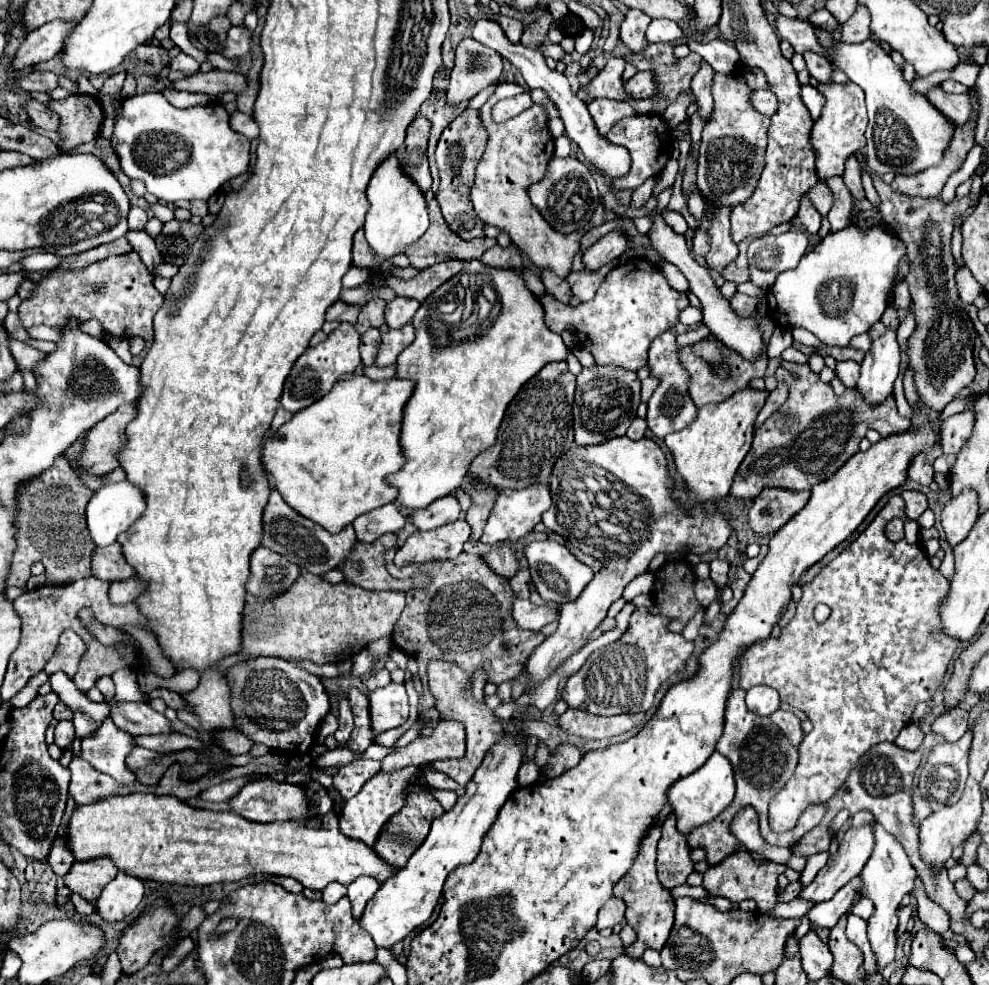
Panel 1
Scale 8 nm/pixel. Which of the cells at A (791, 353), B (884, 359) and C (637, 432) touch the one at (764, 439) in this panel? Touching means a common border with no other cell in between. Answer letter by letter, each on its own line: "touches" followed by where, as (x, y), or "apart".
A: touches (795, 362)
B: touches (867, 402)
C: apart

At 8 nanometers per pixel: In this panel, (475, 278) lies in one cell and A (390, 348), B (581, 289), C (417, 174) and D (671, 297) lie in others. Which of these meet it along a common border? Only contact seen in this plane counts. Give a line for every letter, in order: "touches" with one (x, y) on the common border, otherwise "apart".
A: touches (407, 344)
B: apart
C: apart
D: touches (543, 316)

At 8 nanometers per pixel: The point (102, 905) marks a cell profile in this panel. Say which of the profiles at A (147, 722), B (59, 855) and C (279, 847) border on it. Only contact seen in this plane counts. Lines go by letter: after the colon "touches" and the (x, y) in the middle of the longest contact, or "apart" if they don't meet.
A: apart
B: apart
C: touches (131, 875)

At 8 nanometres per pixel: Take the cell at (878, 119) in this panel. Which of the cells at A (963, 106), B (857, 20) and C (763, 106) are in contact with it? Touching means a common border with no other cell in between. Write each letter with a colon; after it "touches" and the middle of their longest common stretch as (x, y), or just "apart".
A: touches (940, 112)
B: touches (853, 43)
C: apart

